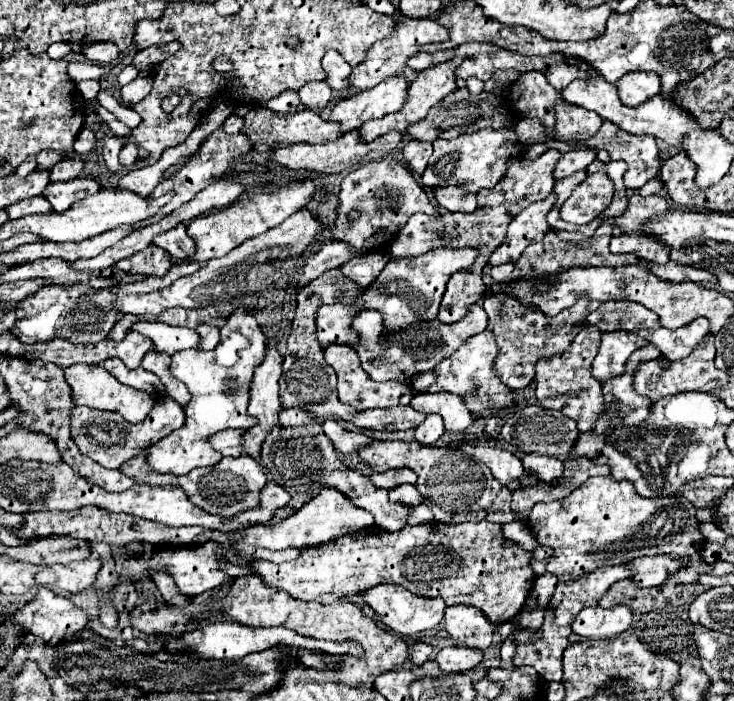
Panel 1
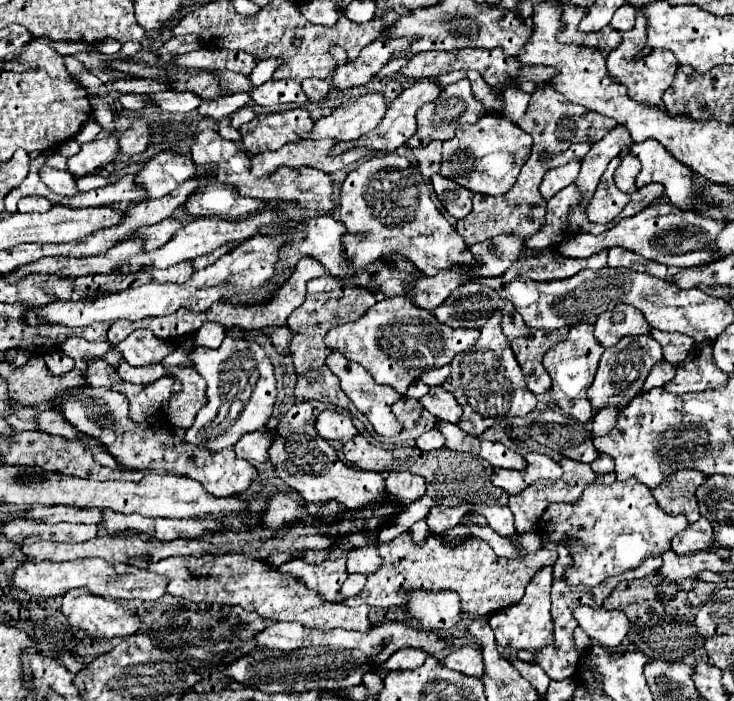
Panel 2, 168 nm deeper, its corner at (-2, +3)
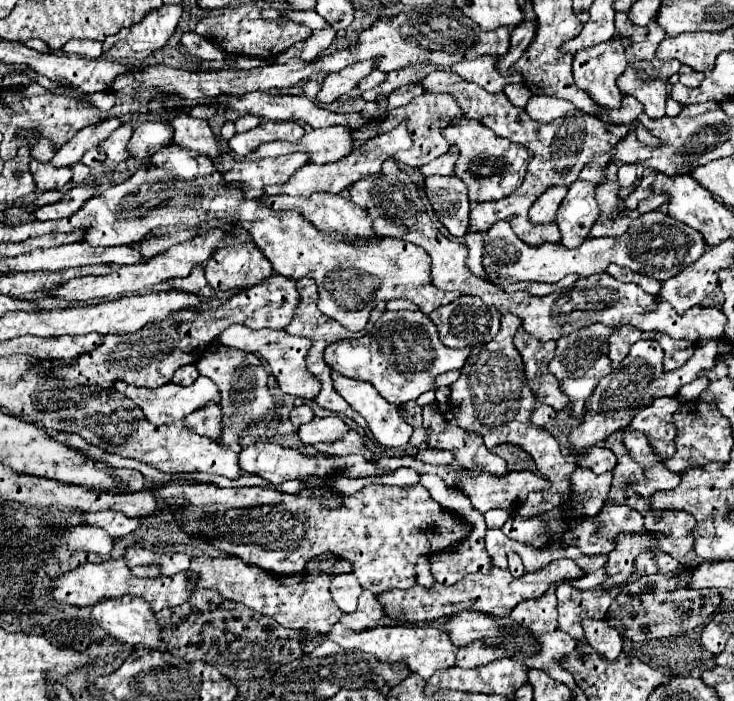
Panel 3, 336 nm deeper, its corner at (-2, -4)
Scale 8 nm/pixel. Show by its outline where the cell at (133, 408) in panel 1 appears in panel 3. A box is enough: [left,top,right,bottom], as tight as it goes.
[113,377,219,425]

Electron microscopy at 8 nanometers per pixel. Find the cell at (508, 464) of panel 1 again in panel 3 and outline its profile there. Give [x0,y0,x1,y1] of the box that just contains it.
[423,403,507,475]

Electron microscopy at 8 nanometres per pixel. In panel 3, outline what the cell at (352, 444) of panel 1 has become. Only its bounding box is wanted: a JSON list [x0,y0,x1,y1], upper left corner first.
[297,417,349,445]

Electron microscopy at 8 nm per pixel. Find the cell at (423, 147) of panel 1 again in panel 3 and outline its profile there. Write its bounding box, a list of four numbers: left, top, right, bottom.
[419,147,457,177]

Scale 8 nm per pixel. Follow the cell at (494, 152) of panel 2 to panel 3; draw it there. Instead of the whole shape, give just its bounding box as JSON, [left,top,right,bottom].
[445,119,531,201]

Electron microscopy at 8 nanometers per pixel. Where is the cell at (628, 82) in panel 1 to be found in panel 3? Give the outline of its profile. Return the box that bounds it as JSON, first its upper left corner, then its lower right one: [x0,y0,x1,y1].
[617,19,681,119]

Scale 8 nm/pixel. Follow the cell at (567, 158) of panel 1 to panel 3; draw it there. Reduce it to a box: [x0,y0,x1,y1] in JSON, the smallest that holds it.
[529,185,567,225]

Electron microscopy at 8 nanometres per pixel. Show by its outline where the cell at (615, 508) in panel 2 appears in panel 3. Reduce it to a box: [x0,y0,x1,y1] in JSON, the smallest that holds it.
[601,533,659,591]

